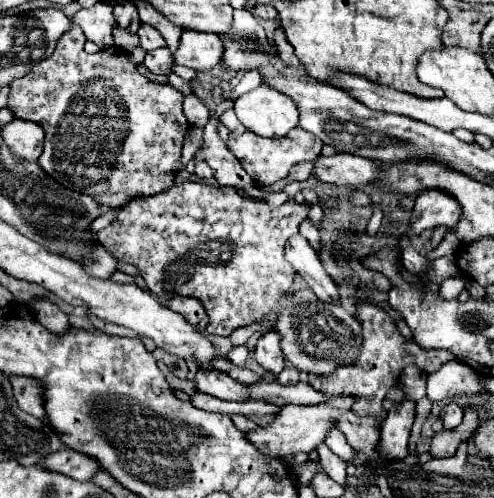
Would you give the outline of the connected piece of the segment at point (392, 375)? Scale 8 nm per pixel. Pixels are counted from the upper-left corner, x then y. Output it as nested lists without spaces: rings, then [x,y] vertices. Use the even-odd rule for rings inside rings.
[[[362,303],[358,309],[358,319],[364,327],[364,345],[362,345],[360,363],[354,363],[356,369],[340,369],[340,371],[334,371],[332,375],[310,375],[310,385],[320,393],[328,393],[328,395],[338,395],[338,393],[350,395],[352,393],[358,399],[368,397],[370,401],[358,401],[356,407],[352,407],[358,415],[364,415],[364,413],[378,415],[378,411],[382,417],[386,415],[386,411],[382,409],[382,401],[388,389],[398,381],[400,371],[406,365],[416,365],[424,373],[434,373],[444,363],[454,359],[450,351],[428,351],[428,349],[422,349],[418,343],[406,341],[400,335],[396,323],[390,319],[390,315],[384,311],[376,311],[376,305]]]

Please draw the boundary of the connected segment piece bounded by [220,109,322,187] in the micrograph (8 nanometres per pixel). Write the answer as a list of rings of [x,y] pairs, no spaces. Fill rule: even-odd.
[[[228,109],[222,113],[220,121],[230,129],[230,141],[228,141],[228,149],[242,161],[244,169],[248,171],[248,175],[258,183],[258,185],[270,185],[274,181],[280,181],[288,175],[290,167],[300,163],[300,161],[312,161],[320,155],[320,149],[322,149],[322,143],[320,139],[316,139],[316,135],[300,129],[300,127],[294,127],[288,135],[280,137],[280,139],[266,139],[266,137],[260,137],[252,131],[248,131],[236,117],[234,109]]]

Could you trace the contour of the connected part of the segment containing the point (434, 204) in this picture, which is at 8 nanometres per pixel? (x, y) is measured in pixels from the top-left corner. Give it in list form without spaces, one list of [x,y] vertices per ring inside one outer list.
[[[424,189],[414,205],[414,217],[412,217],[412,229],[414,233],[420,233],[428,227],[444,225],[448,229],[456,227],[460,221],[462,209],[460,203],[446,191],[430,191]]]

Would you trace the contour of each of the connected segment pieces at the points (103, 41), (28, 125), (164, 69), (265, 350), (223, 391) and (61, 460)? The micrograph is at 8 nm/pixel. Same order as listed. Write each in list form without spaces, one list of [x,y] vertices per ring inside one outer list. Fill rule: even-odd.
[[[96,3],[90,9],[80,9],[72,21],[84,29],[86,39],[94,41],[100,49],[112,47],[112,29],[116,27],[116,17],[110,5]]]
[[[14,117],[8,125],[4,125],[4,141],[12,147],[14,155],[36,161],[42,155],[44,129],[34,121]]]
[[[160,47],[160,49],[154,49],[154,51],[146,53],[146,57],[144,57],[144,65],[146,65],[152,73],[168,75],[168,73],[172,71],[174,57],[172,57],[172,53],[170,53],[168,47]]]
[[[268,331],[256,343],[256,361],[272,373],[280,373],[284,369],[284,353],[280,349],[280,333]]]
[[[198,370],[198,375],[194,378],[198,383],[200,393],[208,393],[226,401],[248,401],[250,399],[250,387],[246,383],[240,383],[232,379],[228,373],[222,373],[219,370],[204,371]]]
[[[64,449],[64,451],[58,451],[56,455],[50,455],[44,461],[44,467],[48,467],[50,471],[72,475],[72,479],[80,479],[80,481],[90,481],[98,471],[102,471],[96,459],[72,449]]]

